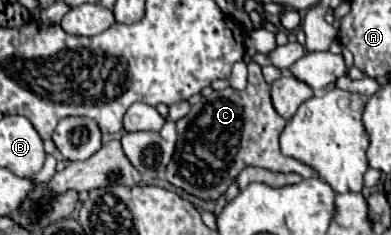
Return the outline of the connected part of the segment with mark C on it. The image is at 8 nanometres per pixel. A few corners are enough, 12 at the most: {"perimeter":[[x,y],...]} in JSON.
{"perimeter":[[261,66],[177,122],[167,180],[217,200],[247,164],[313,178],[281,154],[287,120]]}

